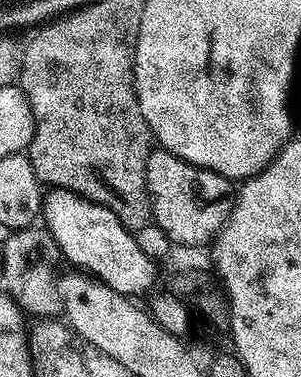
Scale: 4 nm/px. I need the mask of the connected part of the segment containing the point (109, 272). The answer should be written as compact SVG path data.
M51 187L43 199L41 221L54 239L56 250L63 252L76 270L104 281L113 291L136 295L154 283L156 262L137 247L134 232L125 228L109 207L68 189Z

